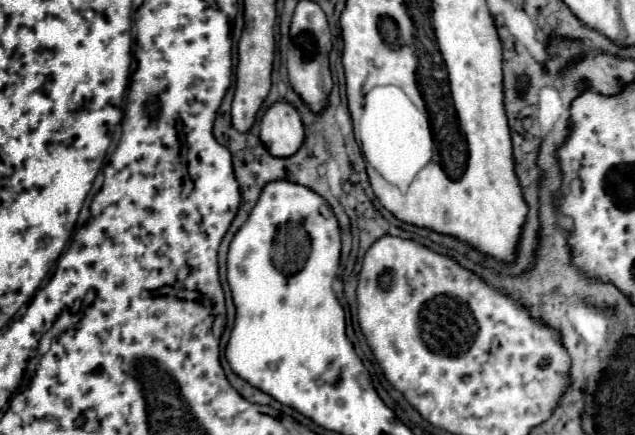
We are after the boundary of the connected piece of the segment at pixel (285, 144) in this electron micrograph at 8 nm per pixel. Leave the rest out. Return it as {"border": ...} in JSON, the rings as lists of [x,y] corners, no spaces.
{"border":[[[285,101],[273,103],[261,119],[259,137],[273,157],[295,155],[303,143],[303,123],[297,109]]]}

